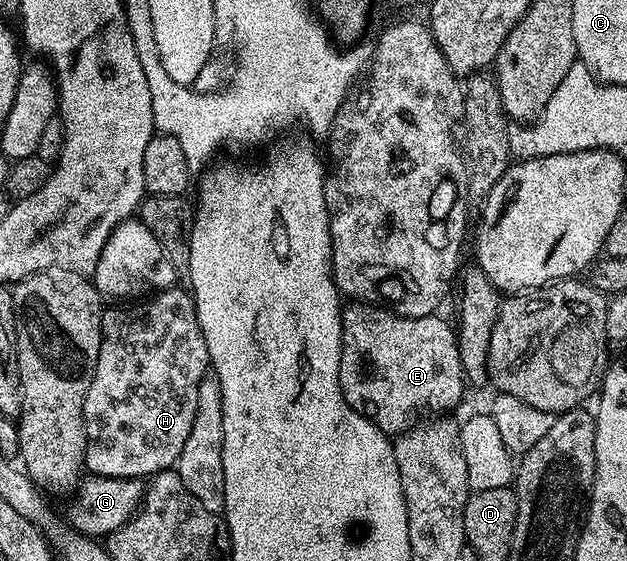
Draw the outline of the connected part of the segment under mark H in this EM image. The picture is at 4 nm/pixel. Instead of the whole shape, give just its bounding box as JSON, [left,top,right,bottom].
[83,288,211,478]

